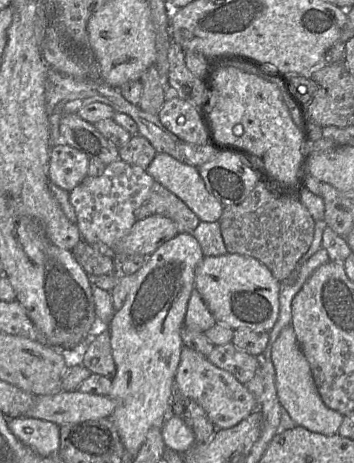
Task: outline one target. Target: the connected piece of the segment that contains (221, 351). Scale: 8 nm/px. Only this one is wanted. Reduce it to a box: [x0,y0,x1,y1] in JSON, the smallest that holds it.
[206,342,259,384]

